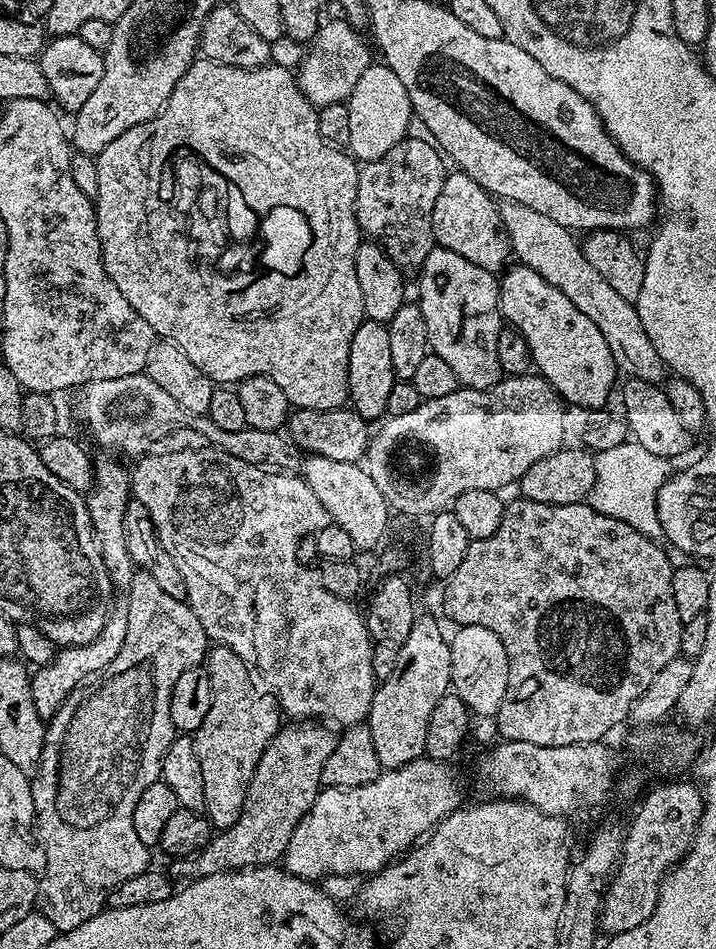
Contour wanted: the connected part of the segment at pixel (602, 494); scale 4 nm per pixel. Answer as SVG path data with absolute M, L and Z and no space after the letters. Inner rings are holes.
M629 442L622 446L614 446L614 450L602 450L595 453L594 486L588 495L587 504L598 514L606 514L610 518L618 518L618 522L626 522L626 526L634 526L642 538L650 538L659 548L667 549L670 538L662 530L662 522L658 518L658 490L670 479L668 472L669 457L650 454L646 446Z

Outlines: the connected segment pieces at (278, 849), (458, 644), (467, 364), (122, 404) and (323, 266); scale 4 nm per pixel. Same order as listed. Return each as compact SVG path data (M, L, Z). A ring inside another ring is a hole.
M320 722L289 725L289 728L288 725L281 727L266 746L262 758L258 758L238 822L217 831L211 842L195 856L177 859L178 875L199 878L237 868L272 866L283 857L290 834L294 834L300 819L314 806L314 798L322 787L322 766L326 766L326 758L330 758L338 739L331 727Z
M460 626L455 631L456 633L451 633L450 636L451 691L458 698L462 698L462 702L466 702L469 712L477 717L495 717L496 711L502 706L502 698L506 698L506 686L508 685L508 655L506 654L506 646L502 646L498 634L493 634L491 630L486 630L486 626Z
M433 247L426 258L423 268L418 273L420 279L420 297L418 303L426 318L426 330L431 351L438 358L443 358L454 370L457 381L466 388L489 388L502 379L498 366L498 334L502 327L500 315L500 285L493 273L482 270L482 266L474 266L474 262L466 262L462 254L454 254L454 250Z
M144 372L130 374L126 378L110 378L96 380L87 385L79 393L80 401L76 404L76 412L82 423L88 427L88 432L104 448L121 448L131 458L143 458L153 451L152 444L164 440L168 432L172 432L183 420L186 414Z
M197 58L186 70L186 74L182 74L182 78L178 78L178 86L174 86L174 90L170 94L167 104L160 109L152 120L142 122L138 126L134 126L130 130L126 130L126 134L118 134L118 138L114 138L114 142L110 142L110 146L103 148L95 157L98 166L98 190L94 197L94 207L96 209L96 229L98 230L98 238L100 239L100 249L102 250L102 258L106 266L106 274L114 282L114 286L118 286L118 290L122 290L122 294L126 298L126 302L130 302L130 306L134 306L134 310L138 310L138 314L142 318L146 318L146 322L150 322L150 326L156 331L157 337L163 338L167 343L178 346L186 354L186 358L190 358L190 362L194 362L194 366L198 366L198 370L202 370L202 374L206 374L212 379L213 385L216 386L236 386L241 380L248 379L256 373L264 373L270 378L286 394L289 402L295 402L300 408L313 408L319 412L325 412L331 408L345 407L348 400L348 363L350 362L350 342L354 342L354 330L358 330L358 326L364 323L366 317L364 307L362 306L362 290L358 286L358 274L354 274L354 254L358 250L358 246L362 243L362 233L358 222L356 221L356 195L358 194L358 174L360 168L357 161L343 147L335 144L328 144L322 138L322 134L318 130L318 118L320 117L317 108L303 96L300 92L300 86L297 77L291 71L277 64L269 63L262 68L235 68L234 66L226 66L219 64L213 60L205 60ZM174 144L192 144L194 148L198 148L202 152L202 158L206 160L206 178L202 180L202 202L200 202L200 210L202 210L202 220L204 226L190 226L188 232L184 234L184 238L172 238L172 236L164 236L164 228L156 226L162 222L164 210L158 208L158 202L154 202L154 194L156 194L156 186L160 186L156 182L156 154L160 152L168 152ZM210 228L220 228L220 234L202 234L204 230Z

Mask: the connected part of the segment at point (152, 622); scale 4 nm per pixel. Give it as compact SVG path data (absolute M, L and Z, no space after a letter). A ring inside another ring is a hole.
M140 570L133 575L132 584L126 589L126 596L128 596L128 601L126 601L128 609L126 642L122 642L122 650L118 650L118 658L114 658L114 662L110 662L106 675L103 677L105 680L89 696L84 696L80 700L81 693L79 691L70 693L66 702L56 711L51 720L47 721L44 729L44 745L38 765L40 776L33 775L31 777L36 834L46 854L46 866L39 877L40 889L36 903L38 911L54 924L57 933L74 930L74 926L82 926L82 922L103 912L108 903L108 896L120 883L124 883L127 879L134 878L135 875L142 874L150 868L150 862L148 862L150 849L138 839L138 833L134 830L134 806L138 806L138 798L142 798L142 790L146 790L146 786L161 779L160 771L164 755L166 750L170 750L172 741L178 735L174 722L170 722L170 698L174 694L174 682L178 682L178 678L182 678L182 674L186 674L186 670L201 667L210 651L210 641L206 630L202 626L202 622L198 622L198 614L194 614L187 599L170 598L170 594L166 594L166 590L162 590L162 586L158 586L158 582L154 582L154 578L150 578L148 572Z

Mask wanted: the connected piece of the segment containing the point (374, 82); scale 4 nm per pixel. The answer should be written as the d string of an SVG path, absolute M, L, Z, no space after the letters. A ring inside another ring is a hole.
M374 62L358 78L346 101L350 118L350 138L346 148L357 161L367 162L382 158L386 150L406 139L410 122L414 119L410 94L398 79L398 74L383 62Z

